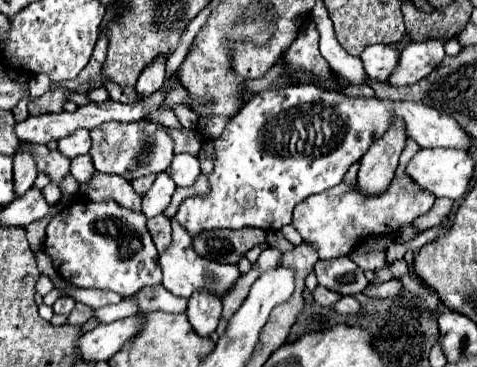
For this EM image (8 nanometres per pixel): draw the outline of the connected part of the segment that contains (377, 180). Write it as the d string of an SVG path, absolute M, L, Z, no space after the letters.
M394 118L394 124L386 130L384 136L374 140L360 160L358 186L366 194L384 192L394 172L398 168L400 152L406 146L406 126L402 120Z

